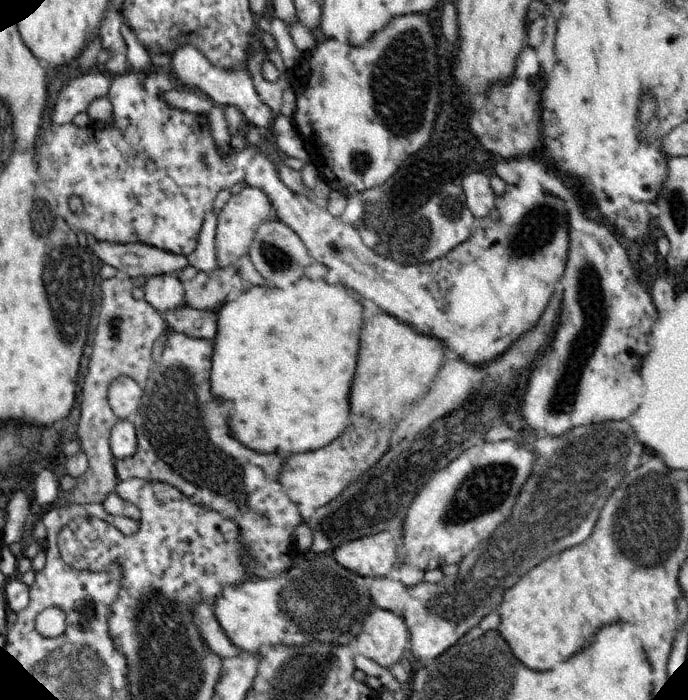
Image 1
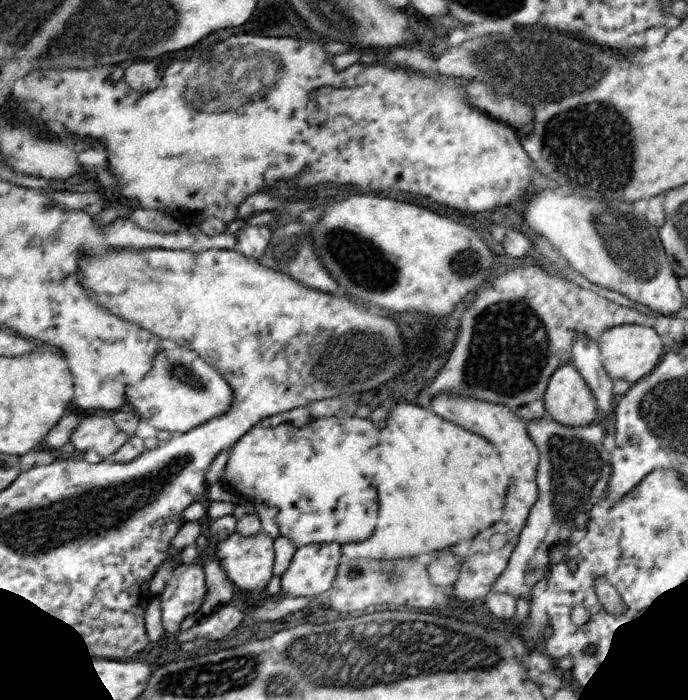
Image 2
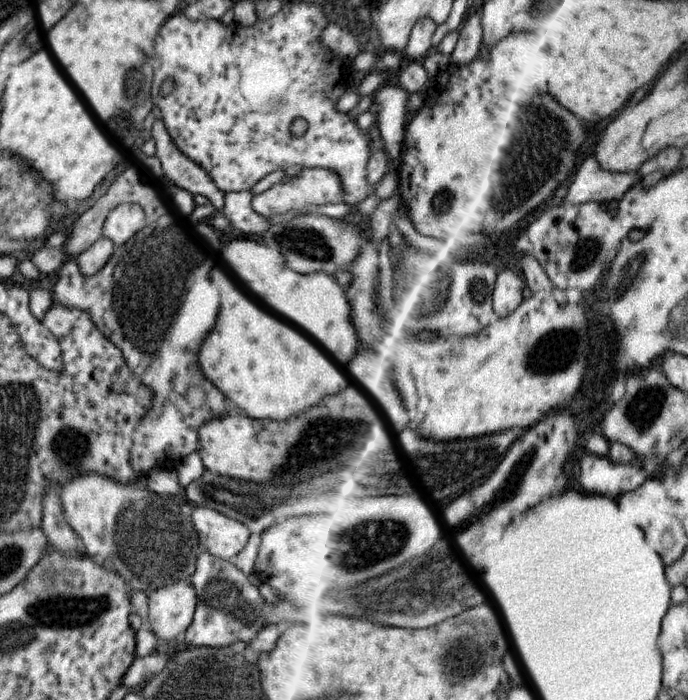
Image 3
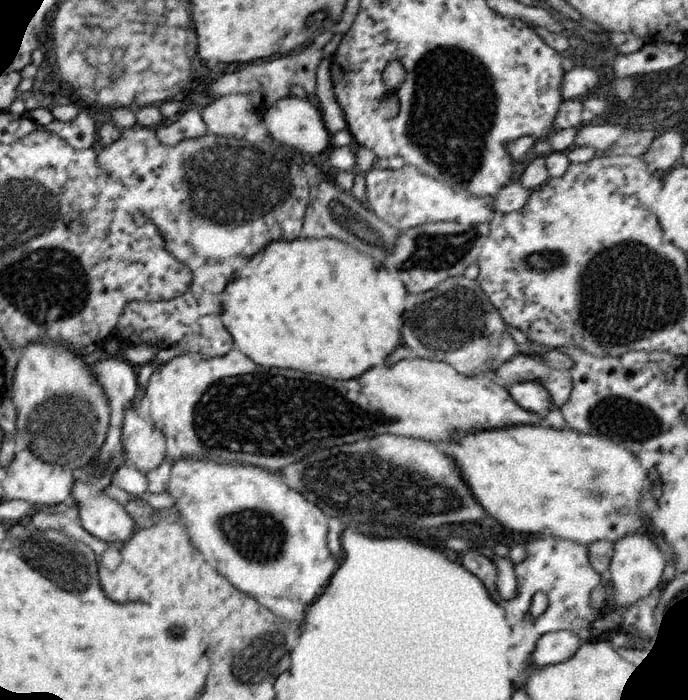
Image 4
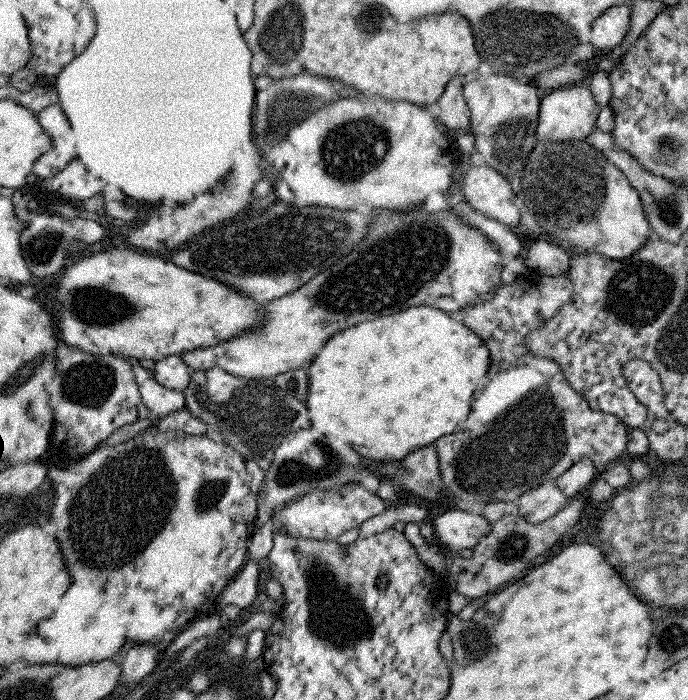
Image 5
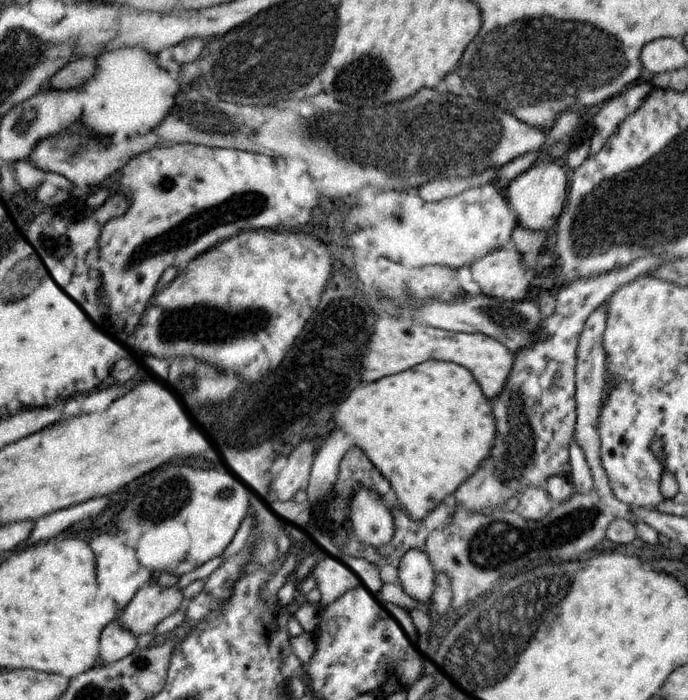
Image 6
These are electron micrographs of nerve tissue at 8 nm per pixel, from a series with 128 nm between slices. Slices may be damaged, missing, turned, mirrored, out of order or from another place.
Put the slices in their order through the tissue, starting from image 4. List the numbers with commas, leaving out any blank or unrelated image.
4, 5, 3, 1, 6, 2

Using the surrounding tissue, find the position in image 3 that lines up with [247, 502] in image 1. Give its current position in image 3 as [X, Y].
[152, 402]

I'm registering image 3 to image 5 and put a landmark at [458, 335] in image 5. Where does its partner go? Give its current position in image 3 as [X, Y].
[244, 387]

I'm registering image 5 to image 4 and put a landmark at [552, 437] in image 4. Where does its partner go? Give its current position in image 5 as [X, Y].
[131, 347]

